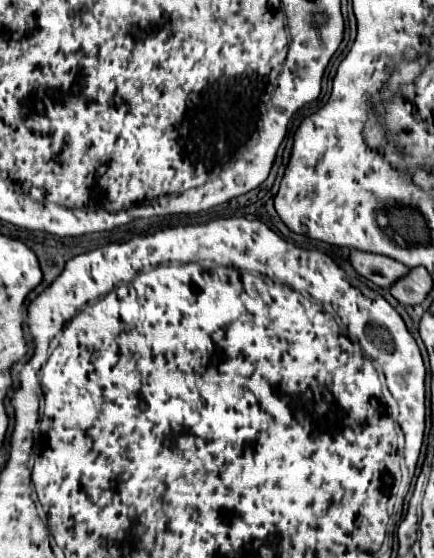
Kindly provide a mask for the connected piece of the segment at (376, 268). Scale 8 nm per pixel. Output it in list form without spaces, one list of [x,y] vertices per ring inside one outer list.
[[[351,251],[349,261],[361,277],[373,281],[375,285],[379,285],[383,289],[391,287],[399,277],[409,273],[409,267],[405,267],[405,265],[397,263],[395,259],[389,259],[385,255],[375,255],[375,253],[365,253],[365,251]]]

